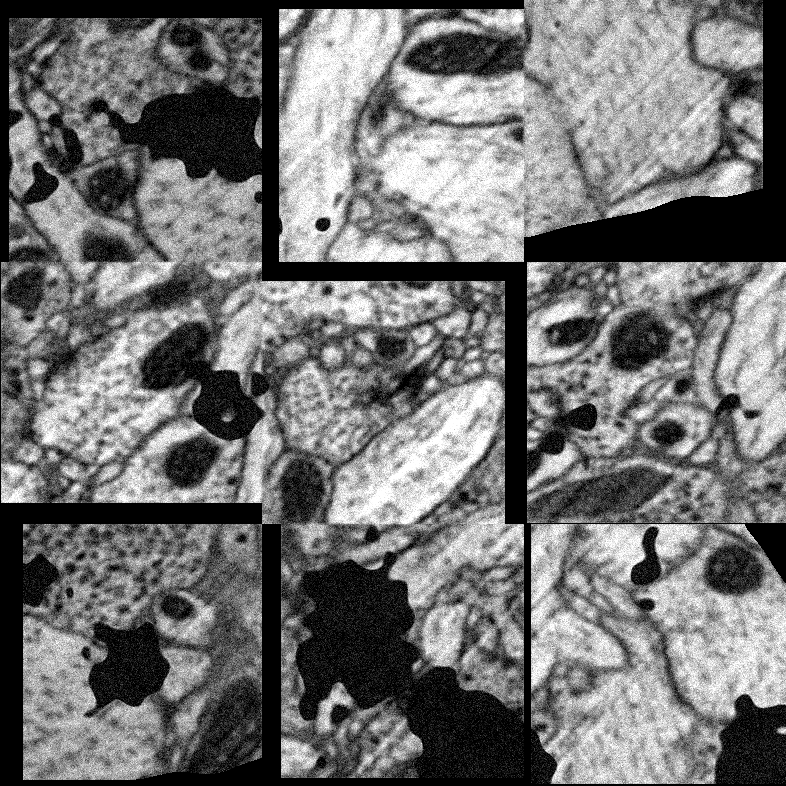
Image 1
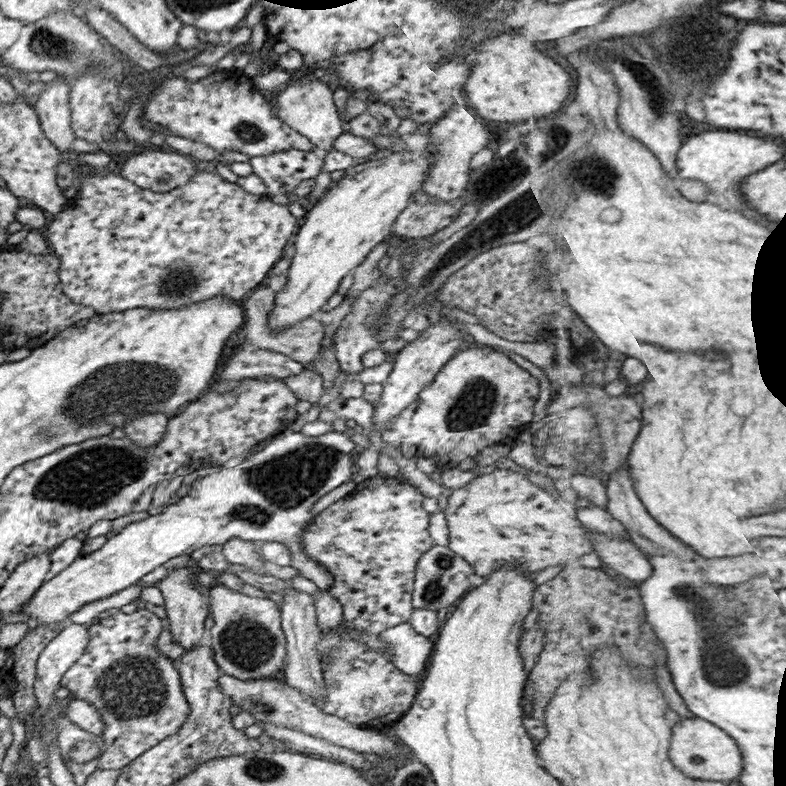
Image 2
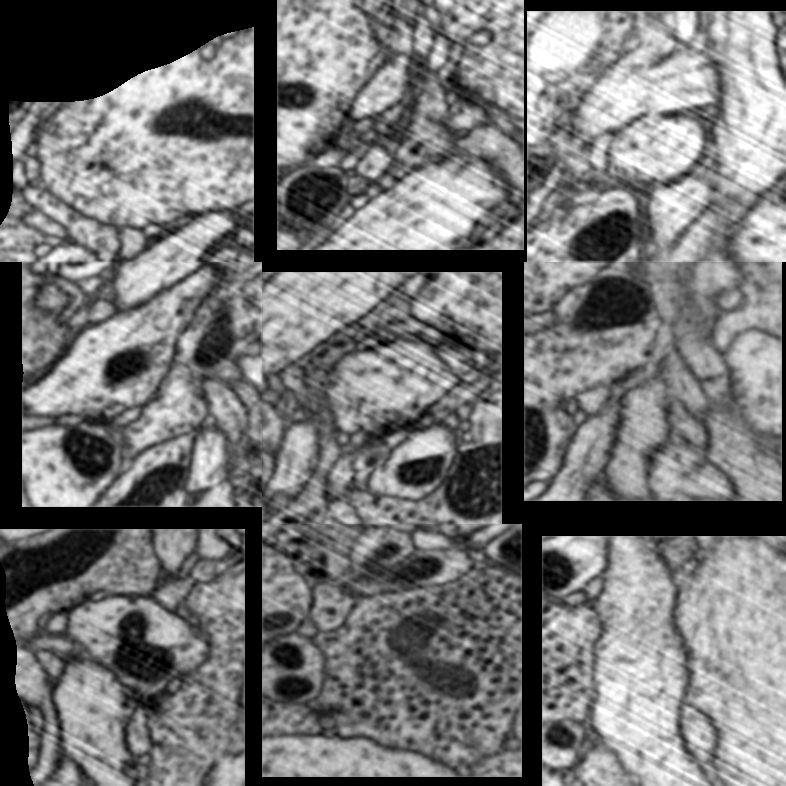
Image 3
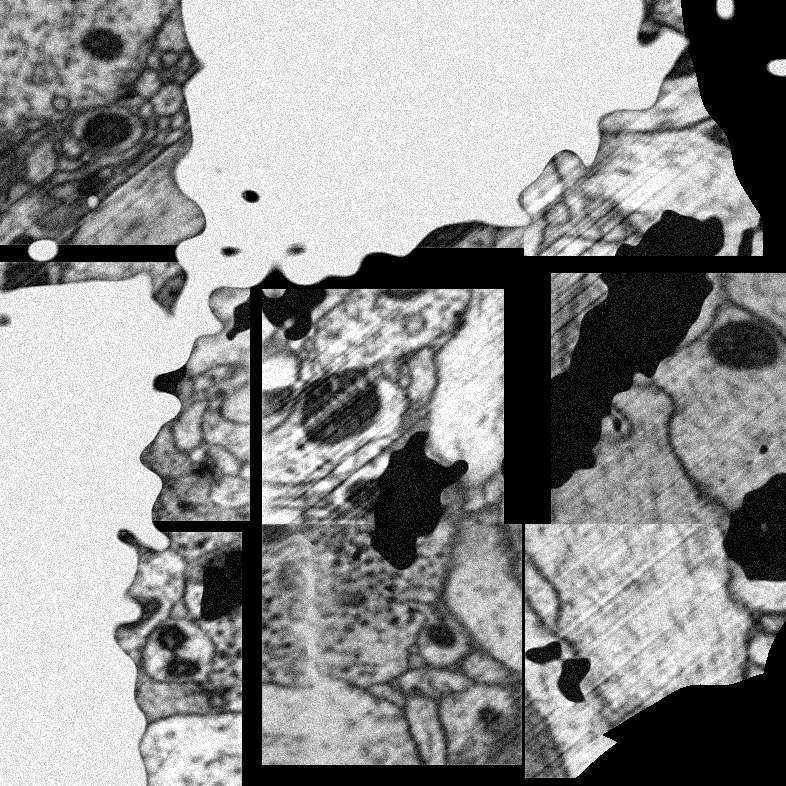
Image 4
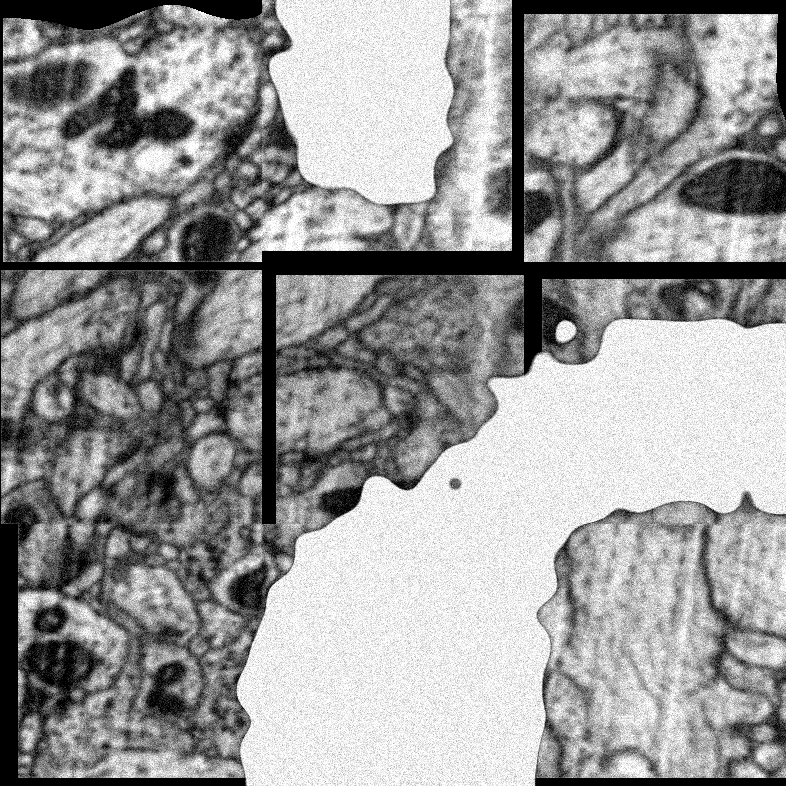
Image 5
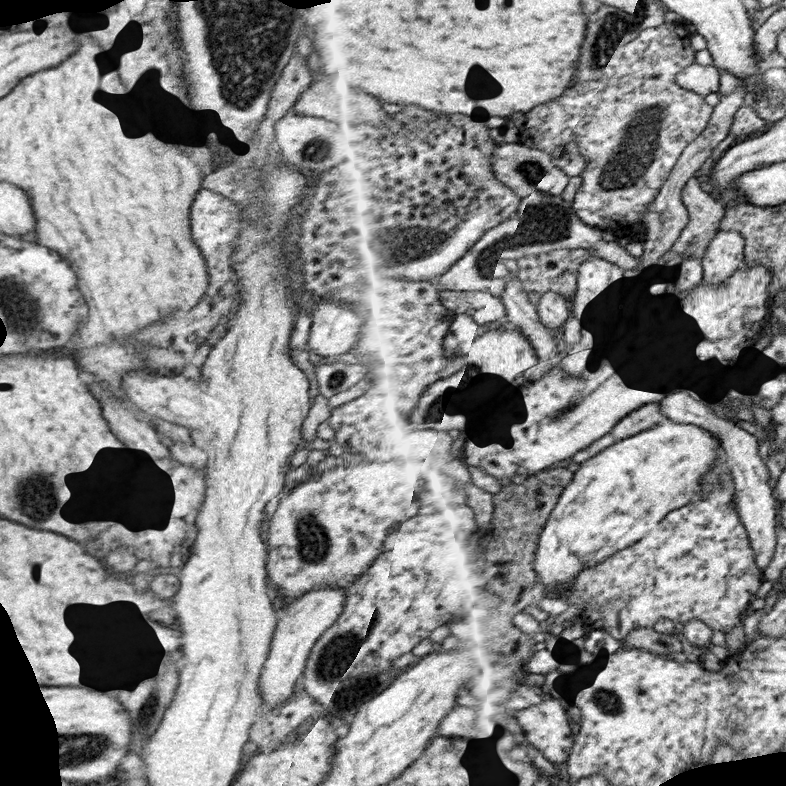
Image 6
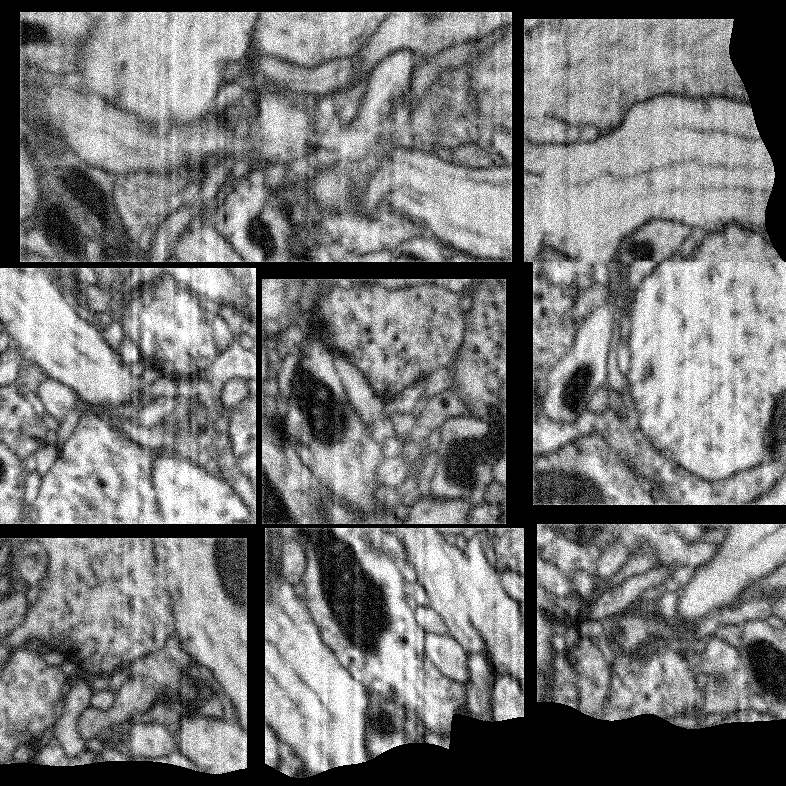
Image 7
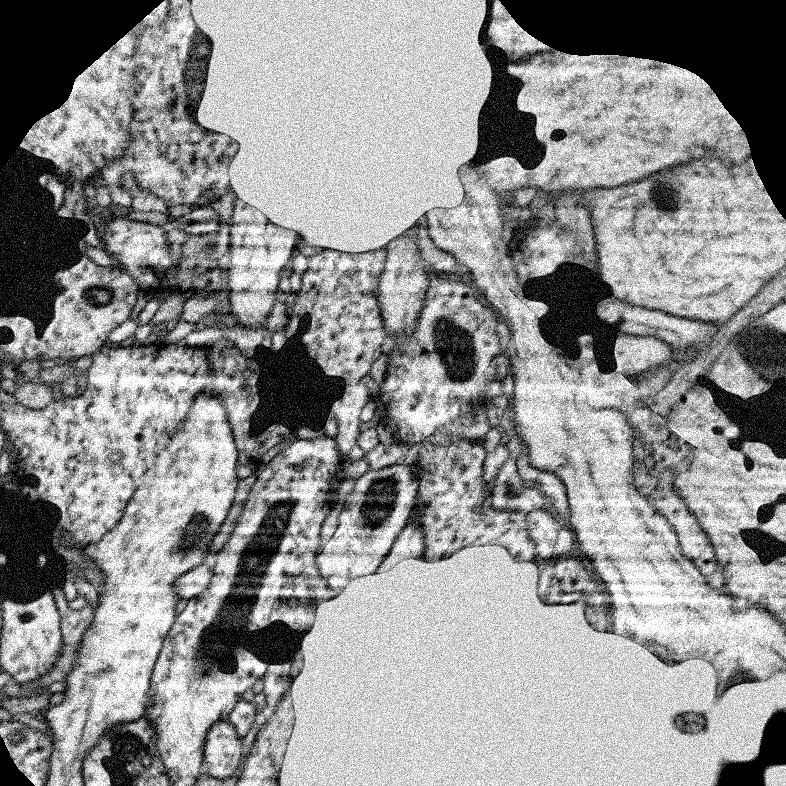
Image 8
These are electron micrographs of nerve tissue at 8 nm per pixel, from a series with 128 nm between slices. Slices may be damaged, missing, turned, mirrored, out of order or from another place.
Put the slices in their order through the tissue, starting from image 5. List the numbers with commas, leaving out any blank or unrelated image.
5, 3, 4, 1, 6, 8, 7, 2

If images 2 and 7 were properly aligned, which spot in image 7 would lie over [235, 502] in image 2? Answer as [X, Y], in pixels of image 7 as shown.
[354, 471]

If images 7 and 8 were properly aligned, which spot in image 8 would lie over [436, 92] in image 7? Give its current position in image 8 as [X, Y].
[657, 403]

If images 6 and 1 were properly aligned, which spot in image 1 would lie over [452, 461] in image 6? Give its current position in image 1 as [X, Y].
[54, 493]

